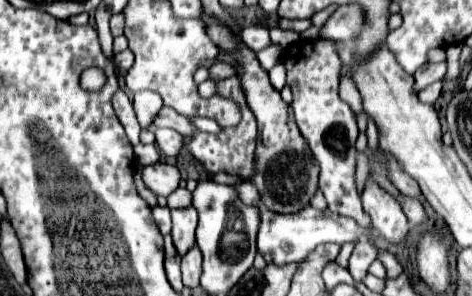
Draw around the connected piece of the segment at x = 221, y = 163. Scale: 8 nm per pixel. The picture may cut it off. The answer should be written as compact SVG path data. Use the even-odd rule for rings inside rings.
M238 77L218 81L218 91L216 93L224 95L224 97L232 97L232 99L238 101L238 105L242 109L242 123L238 127L222 129L218 135L196 133L192 139L188 139L186 149L192 153L192 157L196 157L206 167L206 171L210 175L214 175L218 171L228 171L228 173L238 173L240 177L248 179L252 175L252 167L254 167L254 149L256 149L256 137L258 137L256 117L250 111L250 107L246 105L246 95L244 95L244 89L242 89Z

